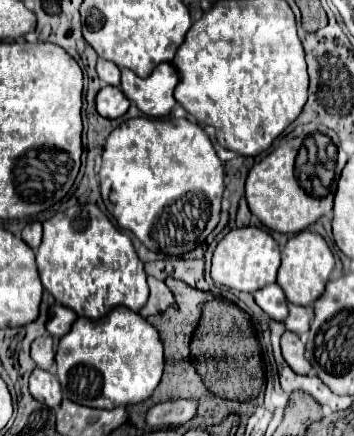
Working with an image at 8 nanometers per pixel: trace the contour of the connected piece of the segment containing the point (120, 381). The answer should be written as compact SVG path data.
M115 307L101 319L79 317L71 331L59 339L55 363L65 399L85 407L115 409L151 397L163 373L163 347L157 329L139 313Z

